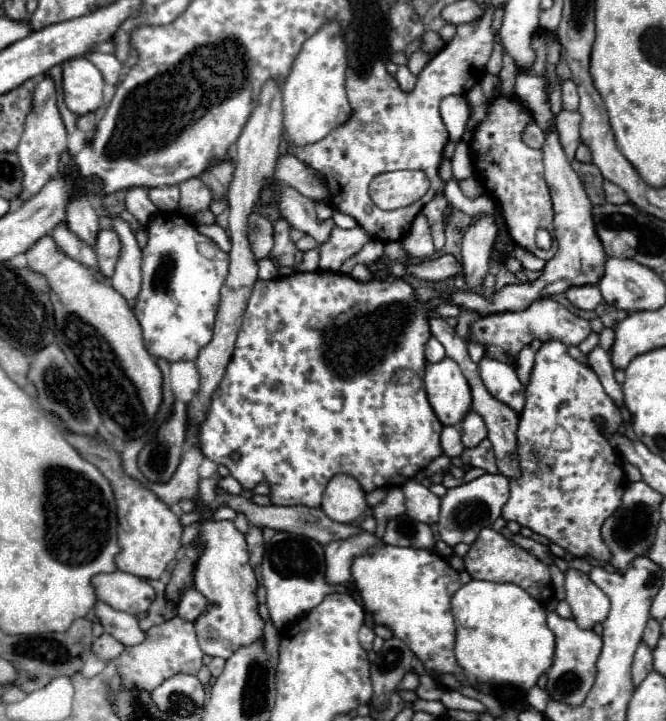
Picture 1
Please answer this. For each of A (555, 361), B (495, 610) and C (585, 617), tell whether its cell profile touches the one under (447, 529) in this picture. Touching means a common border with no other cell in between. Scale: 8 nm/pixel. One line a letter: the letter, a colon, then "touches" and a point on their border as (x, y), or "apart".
A: touches (508, 498)
B: apart
C: apart

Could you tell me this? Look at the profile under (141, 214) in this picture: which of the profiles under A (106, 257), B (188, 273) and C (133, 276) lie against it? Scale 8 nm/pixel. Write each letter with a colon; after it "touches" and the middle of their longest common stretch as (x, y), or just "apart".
A: apart
B: touches (147, 228)
C: touches (136, 241)

